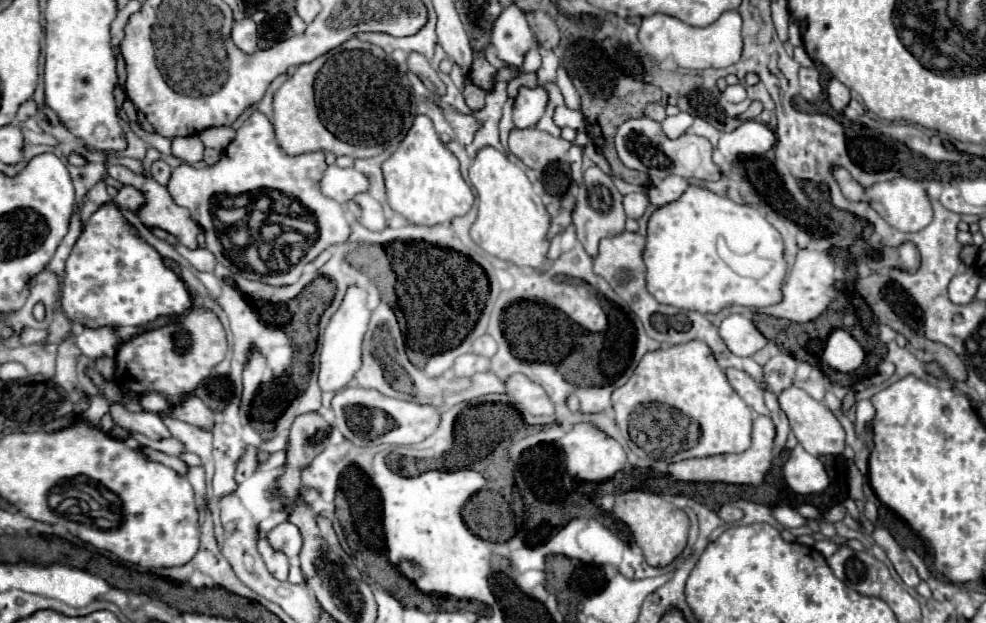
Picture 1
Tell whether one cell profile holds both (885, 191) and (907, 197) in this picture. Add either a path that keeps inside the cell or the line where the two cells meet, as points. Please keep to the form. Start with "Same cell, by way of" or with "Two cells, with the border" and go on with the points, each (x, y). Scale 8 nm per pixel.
Same cell, by way of (896, 192)

